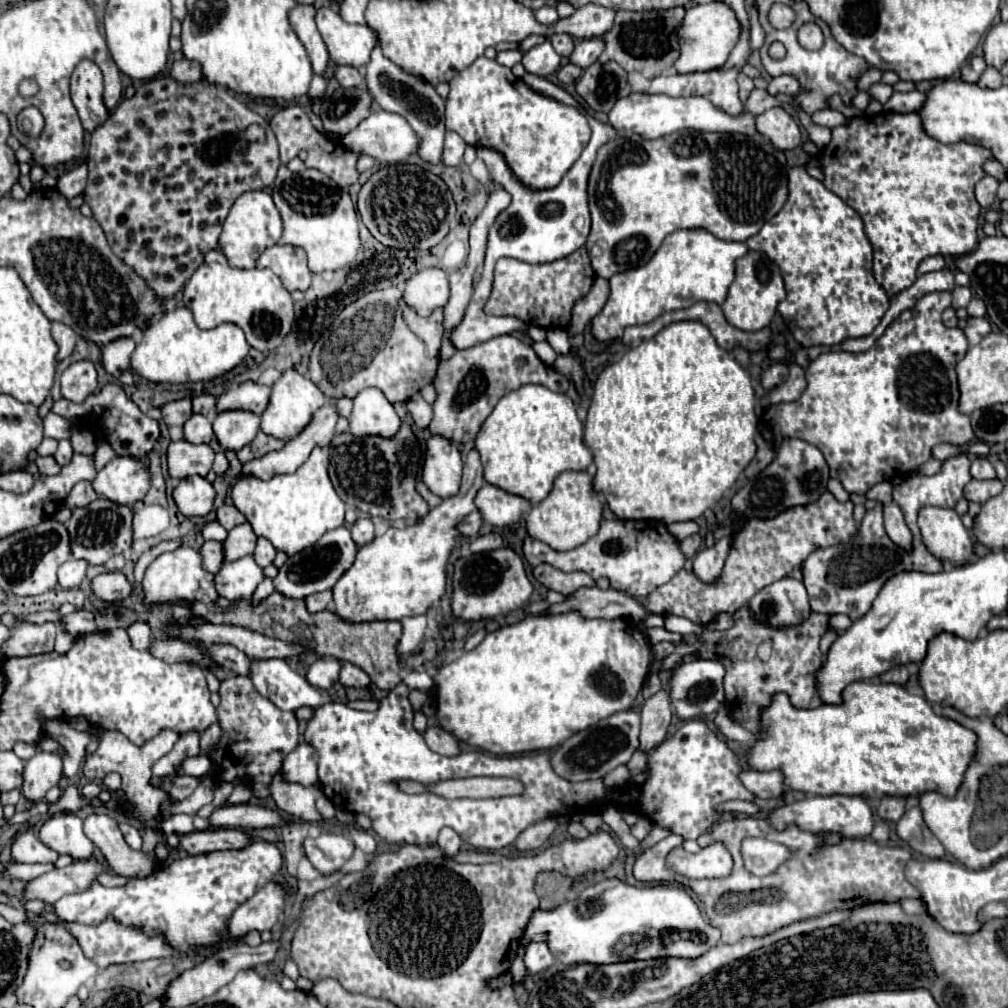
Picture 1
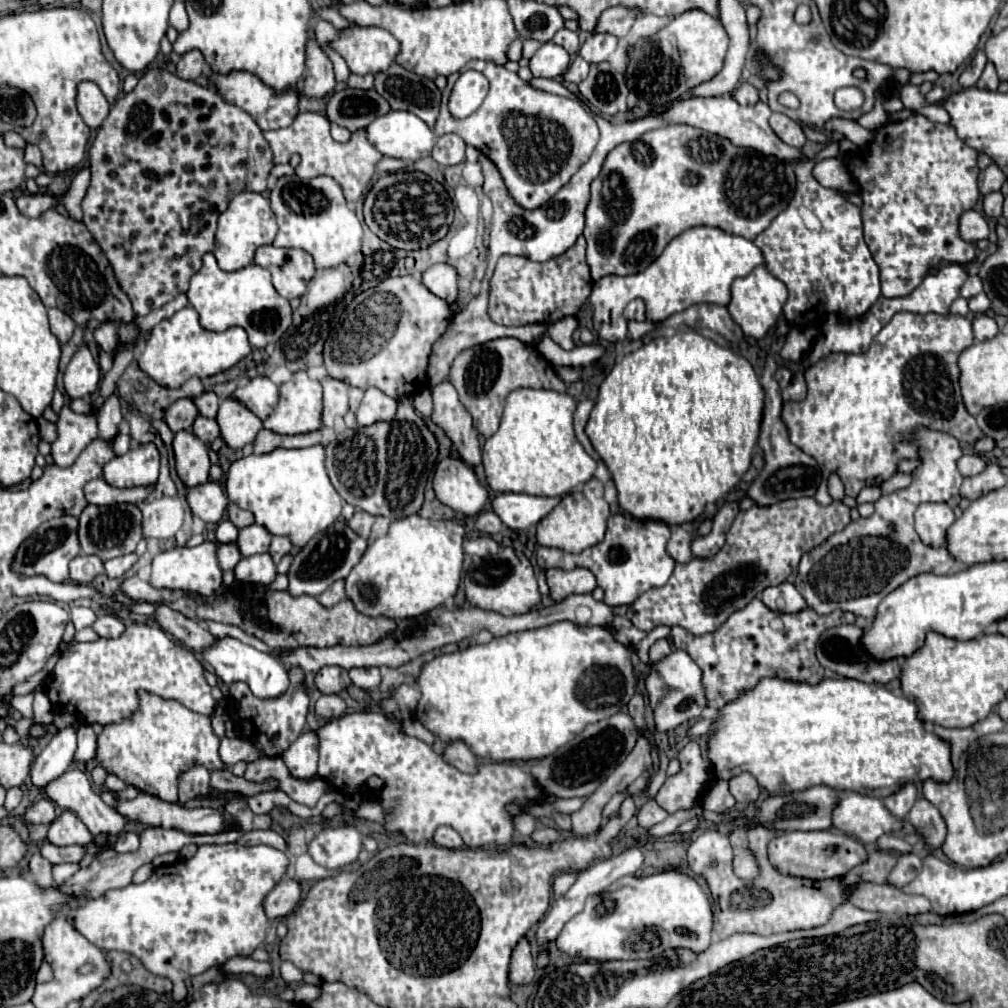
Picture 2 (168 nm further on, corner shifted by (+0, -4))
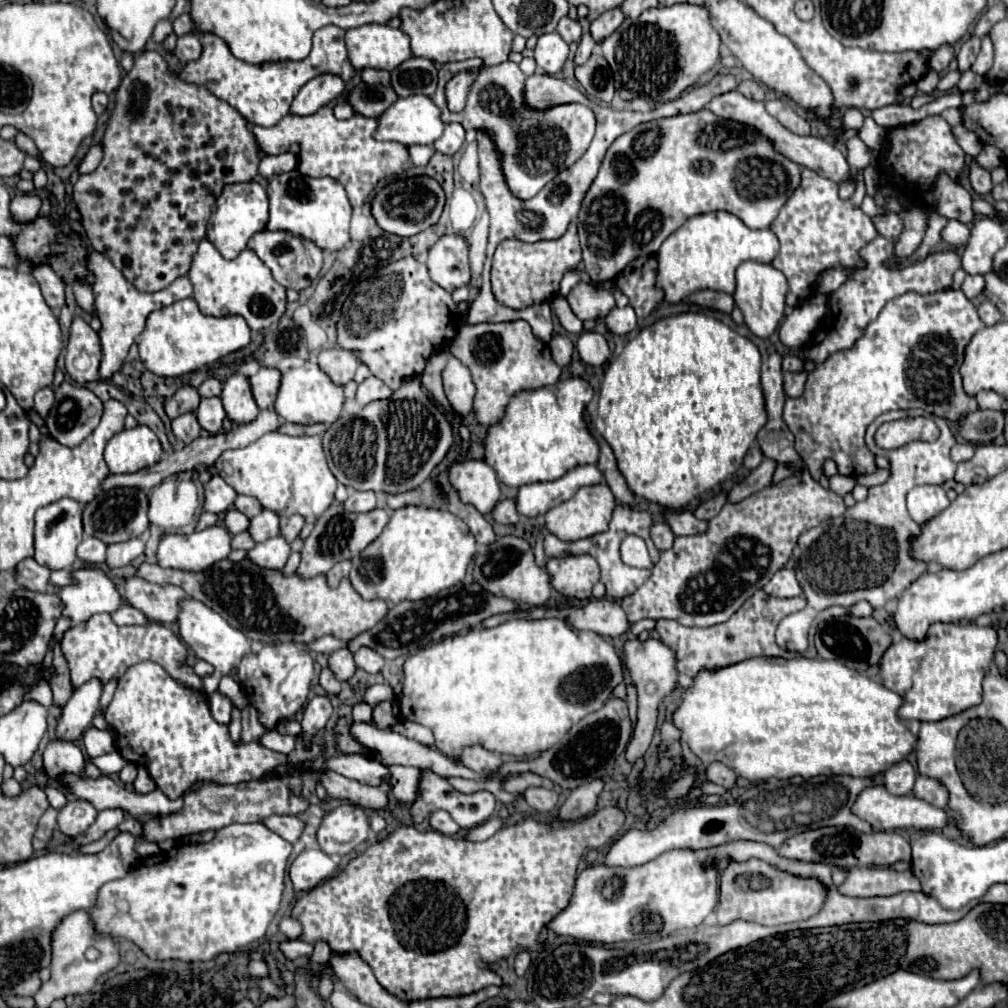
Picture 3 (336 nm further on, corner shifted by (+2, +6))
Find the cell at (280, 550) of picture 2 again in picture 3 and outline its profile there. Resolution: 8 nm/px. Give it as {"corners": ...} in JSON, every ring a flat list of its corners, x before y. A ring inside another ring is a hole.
{"corners":[[289,516,289,518,281,518,281,536,287,540,287,542,293,542,301,528,305,526,305,520,303,516]]}

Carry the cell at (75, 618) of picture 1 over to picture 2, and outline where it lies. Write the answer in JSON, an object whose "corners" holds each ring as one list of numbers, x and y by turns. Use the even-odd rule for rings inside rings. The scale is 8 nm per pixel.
{"corners":[[115,614,99,616,97,622,93,622,91,628,103,638,117,638,117,636,121,636,125,632,125,624]]}

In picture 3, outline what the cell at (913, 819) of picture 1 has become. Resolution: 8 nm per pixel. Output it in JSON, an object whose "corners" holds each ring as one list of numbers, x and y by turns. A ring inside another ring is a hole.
{"corners":[[917,776,913,794,915,794,917,798,927,800,929,804,933,804,933,806,937,806,937,808,947,806,947,800,949,800,947,788,945,788,939,780,929,778,929,776]]}

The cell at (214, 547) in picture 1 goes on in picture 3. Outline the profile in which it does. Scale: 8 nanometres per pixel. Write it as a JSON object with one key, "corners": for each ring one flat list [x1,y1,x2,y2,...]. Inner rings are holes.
{"corners":[[241,532,237,536,233,536,233,548,243,548,243,550,251,550,255,546,255,540,251,538,249,532]]}

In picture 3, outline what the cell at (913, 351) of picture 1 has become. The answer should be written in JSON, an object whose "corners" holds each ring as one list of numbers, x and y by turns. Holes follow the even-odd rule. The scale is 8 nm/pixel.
{"corners":[[943,290,933,294,905,292,903,296,889,300,879,312,877,320,873,320,865,328,865,334,857,340,853,348,831,354,821,364,821,368,817,366,813,372,807,374,807,386,803,396,795,400,789,398,785,402,783,420,793,432,795,450,809,468,811,476,819,480,817,468,821,468,827,458,835,460,839,474,843,476,875,472,875,456,867,450,863,436,871,420,875,420,883,412,921,408,945,420,961,420,965,414,977,410,977,400,967,396,961,386,959,368,963,364,965,346,981,326,983,322,977,314,977,306,967,300,961,290]]}

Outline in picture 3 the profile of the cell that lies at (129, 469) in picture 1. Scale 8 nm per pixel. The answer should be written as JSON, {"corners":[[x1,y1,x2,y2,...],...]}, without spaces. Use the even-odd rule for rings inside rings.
{"corners":[[135,426,115,434,105,448,105,462,111,474,139,472,161,460,163,448,155,432,147,426]]}

